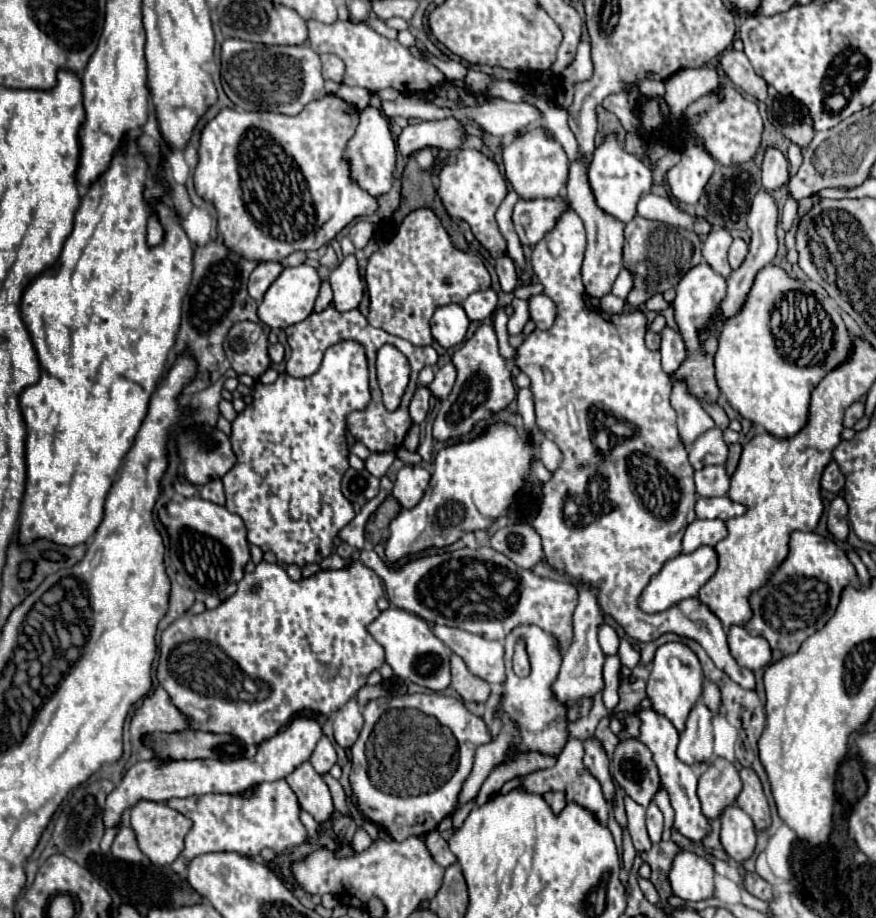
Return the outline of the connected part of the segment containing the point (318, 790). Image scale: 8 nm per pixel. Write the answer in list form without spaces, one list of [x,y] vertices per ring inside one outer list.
[[[304,761],[294,773],[286,777],[288,785],[296,793],[300,807],[308,811],[318,823],[324,823],[330,819],[334,805],[328,785],[322,781],[322,777],[314,771],[310,761]]]

